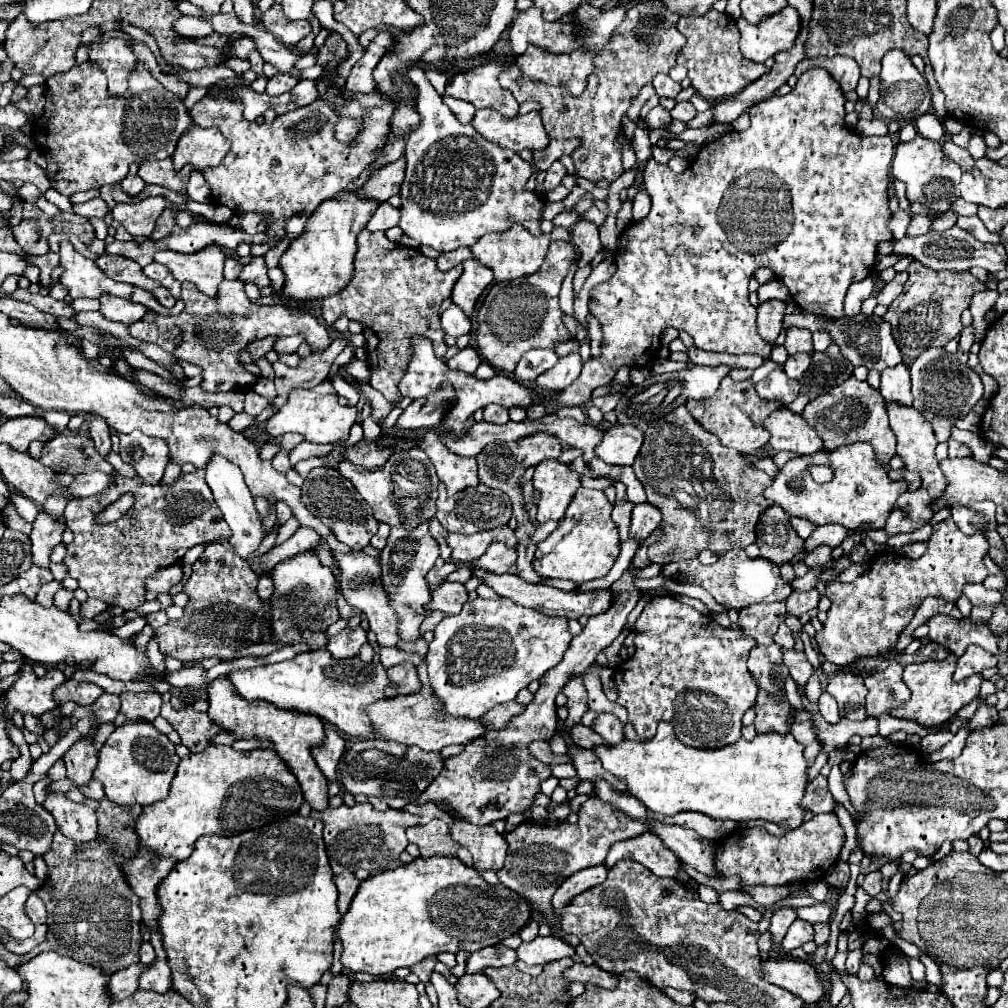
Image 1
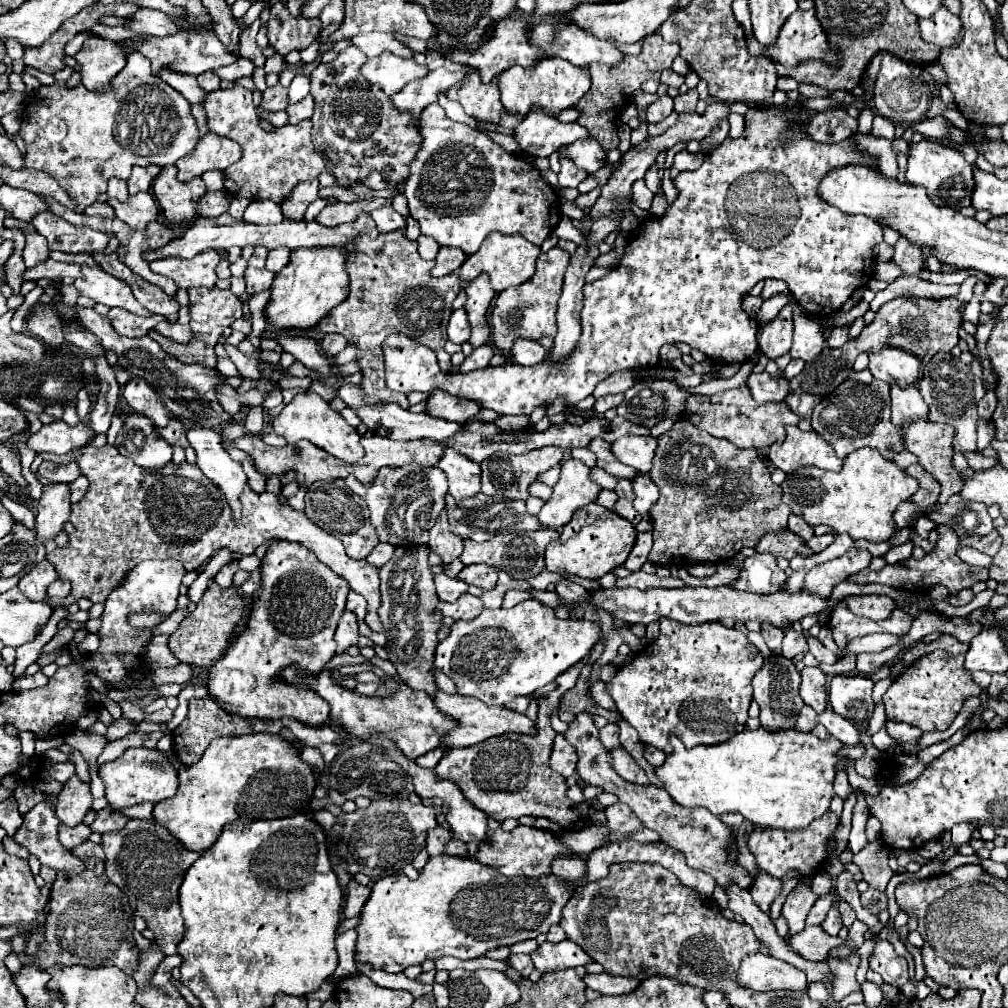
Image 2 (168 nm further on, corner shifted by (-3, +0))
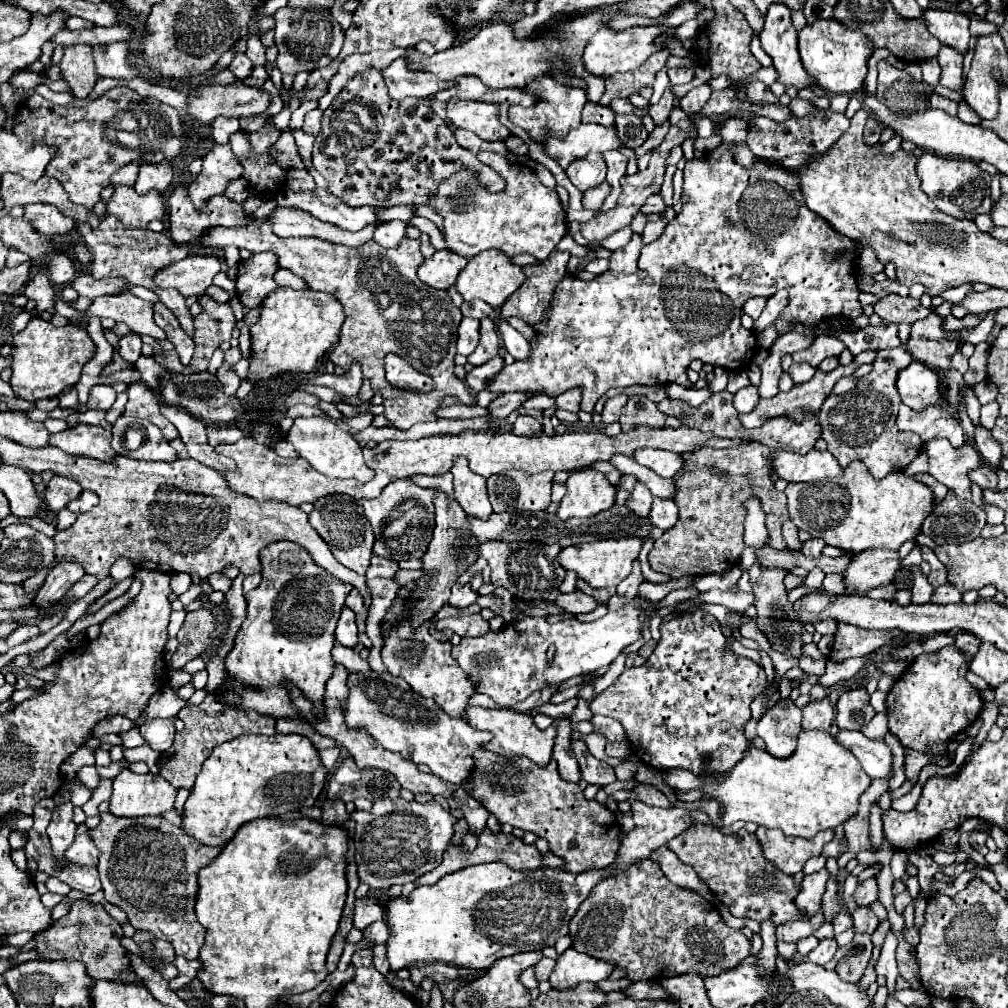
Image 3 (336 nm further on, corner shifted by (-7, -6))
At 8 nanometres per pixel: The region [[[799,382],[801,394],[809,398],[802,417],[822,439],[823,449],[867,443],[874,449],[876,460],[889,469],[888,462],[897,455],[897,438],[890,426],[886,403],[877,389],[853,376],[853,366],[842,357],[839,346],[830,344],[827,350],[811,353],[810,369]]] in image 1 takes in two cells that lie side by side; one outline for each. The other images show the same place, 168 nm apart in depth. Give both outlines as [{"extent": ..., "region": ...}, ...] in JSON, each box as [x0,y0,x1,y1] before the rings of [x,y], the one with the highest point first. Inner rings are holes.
[{"extent":[801,344,853,400],"region":[[[830,344],[827,350],[811,353],[810,369],[801,378],[801,394],[814,400],[839,386],[853,376],[853,366],[840,352],[840,347]]]},{"extent":[801,376,897,469],"region":[[[850,376],[829,392],[809,400],[801,414],[822,439],[823,449],[836,450],[848,444],[867,443],[874,449],[876,460],[889,469],[888,462],[897,455],[897,438],[891,429],[885,405],[883,396],[877,389],[872,388],[867,381]]]}]

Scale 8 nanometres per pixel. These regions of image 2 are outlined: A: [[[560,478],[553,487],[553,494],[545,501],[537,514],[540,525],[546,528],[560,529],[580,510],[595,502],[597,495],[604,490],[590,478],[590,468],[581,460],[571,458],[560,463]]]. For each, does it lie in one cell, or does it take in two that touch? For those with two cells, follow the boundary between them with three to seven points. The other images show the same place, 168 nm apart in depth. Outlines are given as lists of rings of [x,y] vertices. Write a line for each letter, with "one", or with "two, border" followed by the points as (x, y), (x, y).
A: one

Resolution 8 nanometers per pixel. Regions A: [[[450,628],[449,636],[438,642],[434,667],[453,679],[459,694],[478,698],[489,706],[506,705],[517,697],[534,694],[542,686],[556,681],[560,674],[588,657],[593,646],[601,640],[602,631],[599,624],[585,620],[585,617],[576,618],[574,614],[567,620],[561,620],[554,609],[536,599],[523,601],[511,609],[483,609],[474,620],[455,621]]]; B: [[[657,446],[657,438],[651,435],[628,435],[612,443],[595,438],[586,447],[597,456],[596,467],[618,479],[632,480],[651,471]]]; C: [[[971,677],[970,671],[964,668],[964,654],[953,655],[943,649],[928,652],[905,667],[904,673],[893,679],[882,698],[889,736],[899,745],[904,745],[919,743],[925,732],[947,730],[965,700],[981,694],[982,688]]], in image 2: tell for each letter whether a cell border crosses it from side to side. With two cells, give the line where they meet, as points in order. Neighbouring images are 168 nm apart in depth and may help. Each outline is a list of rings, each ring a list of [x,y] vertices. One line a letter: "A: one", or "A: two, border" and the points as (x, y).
A: one
B: two, border (611, 443), (612, 453), (618, 459), (640, 472)
C: two, border (887, 721), (906, 722), (924, 732)

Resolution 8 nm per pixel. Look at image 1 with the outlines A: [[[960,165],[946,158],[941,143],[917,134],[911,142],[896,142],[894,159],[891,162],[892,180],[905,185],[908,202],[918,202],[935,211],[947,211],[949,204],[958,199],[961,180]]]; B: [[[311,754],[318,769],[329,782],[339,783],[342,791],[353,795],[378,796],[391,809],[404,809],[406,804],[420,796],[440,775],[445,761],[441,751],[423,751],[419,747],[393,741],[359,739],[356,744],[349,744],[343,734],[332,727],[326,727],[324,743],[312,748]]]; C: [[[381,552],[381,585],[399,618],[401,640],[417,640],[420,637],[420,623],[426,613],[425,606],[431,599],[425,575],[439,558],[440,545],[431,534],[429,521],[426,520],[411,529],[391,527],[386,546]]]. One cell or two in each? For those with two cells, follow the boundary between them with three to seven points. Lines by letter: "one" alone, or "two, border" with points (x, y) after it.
A: one
B: two, border (348, 743), (337, 766), (337, 782)
C: one

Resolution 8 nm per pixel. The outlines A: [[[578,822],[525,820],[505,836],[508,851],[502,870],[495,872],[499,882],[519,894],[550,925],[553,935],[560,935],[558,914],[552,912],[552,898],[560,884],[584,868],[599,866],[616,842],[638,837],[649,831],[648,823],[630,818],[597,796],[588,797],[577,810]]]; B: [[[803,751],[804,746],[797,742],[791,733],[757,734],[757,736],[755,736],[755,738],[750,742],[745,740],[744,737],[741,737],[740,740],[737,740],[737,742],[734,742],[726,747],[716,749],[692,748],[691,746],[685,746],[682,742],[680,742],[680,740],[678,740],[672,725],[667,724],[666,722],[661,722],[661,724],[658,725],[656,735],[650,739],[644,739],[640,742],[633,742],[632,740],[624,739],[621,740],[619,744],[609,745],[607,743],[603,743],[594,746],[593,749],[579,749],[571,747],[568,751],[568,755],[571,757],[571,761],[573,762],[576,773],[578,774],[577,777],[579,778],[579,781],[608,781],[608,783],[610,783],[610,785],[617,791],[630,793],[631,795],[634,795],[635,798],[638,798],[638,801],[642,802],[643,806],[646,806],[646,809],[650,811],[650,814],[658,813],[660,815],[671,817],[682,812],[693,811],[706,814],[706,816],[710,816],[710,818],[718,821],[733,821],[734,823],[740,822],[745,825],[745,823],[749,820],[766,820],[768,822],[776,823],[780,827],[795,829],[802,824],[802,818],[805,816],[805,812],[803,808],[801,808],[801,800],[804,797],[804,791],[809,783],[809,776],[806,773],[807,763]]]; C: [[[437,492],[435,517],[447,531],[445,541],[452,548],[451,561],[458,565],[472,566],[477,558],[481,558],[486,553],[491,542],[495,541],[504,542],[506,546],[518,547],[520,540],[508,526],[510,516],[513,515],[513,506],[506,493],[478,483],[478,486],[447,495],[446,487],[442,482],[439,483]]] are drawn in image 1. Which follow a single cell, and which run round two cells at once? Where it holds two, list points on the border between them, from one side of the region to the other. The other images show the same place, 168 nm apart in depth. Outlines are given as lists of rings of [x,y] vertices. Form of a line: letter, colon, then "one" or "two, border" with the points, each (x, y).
A: one
B: two, border (592, 749), (591, 751), (601, 765), (625, 783), (628, 792)
C: two, border (507, 524), (467, 534), (447, 531)

